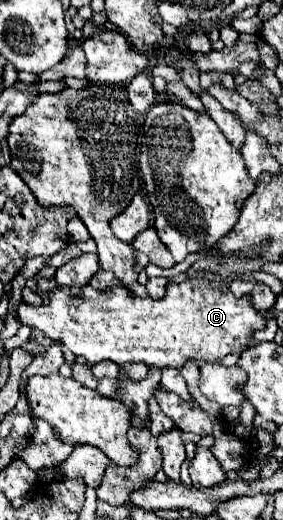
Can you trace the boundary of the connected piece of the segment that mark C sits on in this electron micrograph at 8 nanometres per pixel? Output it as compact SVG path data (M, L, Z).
M203 278L185 280L181 284L169 282L167 296L159 300L153 300L149 296L141 298L137 294L131 294L123 286L115 286L111 292L95 290L91 286L81 286L77 296L71 296L69 288L57 288L53 292L47 292L47 302L43 302L41 306L19 302L17 320L21 322L21 326L39 330L53 342L63 344L75 356L83 356L89 366L101 360L113 360L119 366L125 366L129 362L143 362L155 368L177 368L177 370L189 360L221 362L227 354L249 348L251 336L267 326L267 318L253 306L249 294L235 298L227 286Z

